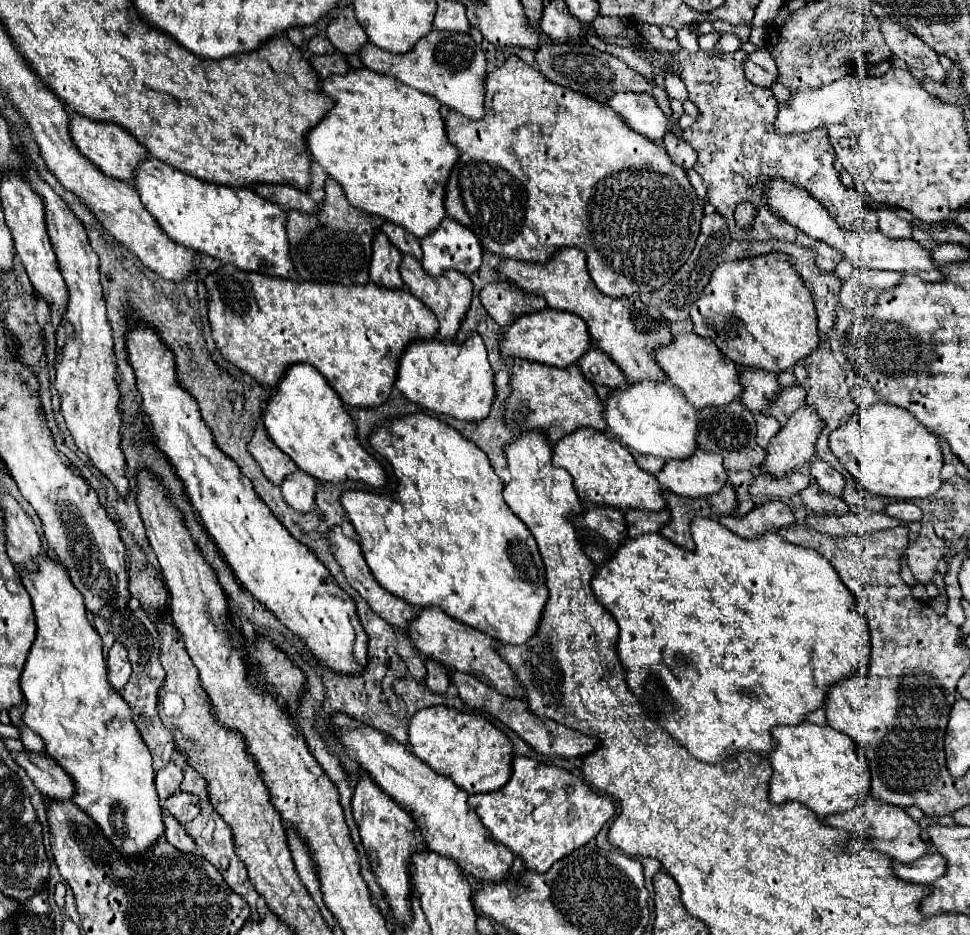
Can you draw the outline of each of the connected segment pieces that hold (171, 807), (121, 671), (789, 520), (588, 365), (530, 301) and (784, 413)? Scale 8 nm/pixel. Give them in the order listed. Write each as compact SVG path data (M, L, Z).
M174 792L170 798L166 798L162 802L162 808L166 812L170 812L180 824L186 824L190 820L194 820L200 812L200 806L198 806L198 798L192 796L192 794L186 794L186 792Z
M114 644L108 652L108 682L114 690L122 690L132 674L130 660L126 656L126 650L122 644Z
M770 500L756 506L750 516L722 516L720 524L742 538L756 538L766 532L778 532L780 528L796 524L796 516L788 504Z
M590 348L578 360L578 366L580 366L580 370L584 372L584 376L590 382L610 386L610 388L616 388L616 386L624 384L624 374L620 372L620 368L616 368L612 364L612 360L604 352L600 352L596 348Z
M508 280L486 284L480 292L480 302L502 328L512 324L522 314L540 312L546 308L546 300L542 296L524 294L514 282Z
M792 386L792 388L782 388L780 396L776 400L776 404L772 404L772 408L768 408L766 414L774 416L782 426L788 422L788 418L800 410L804 406L806 400L806 390L802 386Z

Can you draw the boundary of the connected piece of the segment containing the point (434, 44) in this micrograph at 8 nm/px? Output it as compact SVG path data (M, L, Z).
M432 30L428 36L420 38L418 44L406 54L390 54L374 44L366 44L358 56L366 68L392 76L406 86L430 94L450 110L456 110L474 120L484 116L484 80L488 76L488 62L470 34Z

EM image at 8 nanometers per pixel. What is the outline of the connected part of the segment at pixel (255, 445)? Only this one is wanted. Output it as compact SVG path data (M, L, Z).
M260 422L250 444L248 444L250 454L254 456L254 460L260 464L264 476L274 482L274 484L282 484L282 480L292 474L296 470L296 464L270 440L264 424Z

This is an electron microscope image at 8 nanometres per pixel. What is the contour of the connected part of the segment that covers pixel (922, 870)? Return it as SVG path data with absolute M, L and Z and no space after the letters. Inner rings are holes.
M924 854L922 858L902 864L894 862L894 872L898 878L914 884L932 884L946 872L946 860L938 854Z

